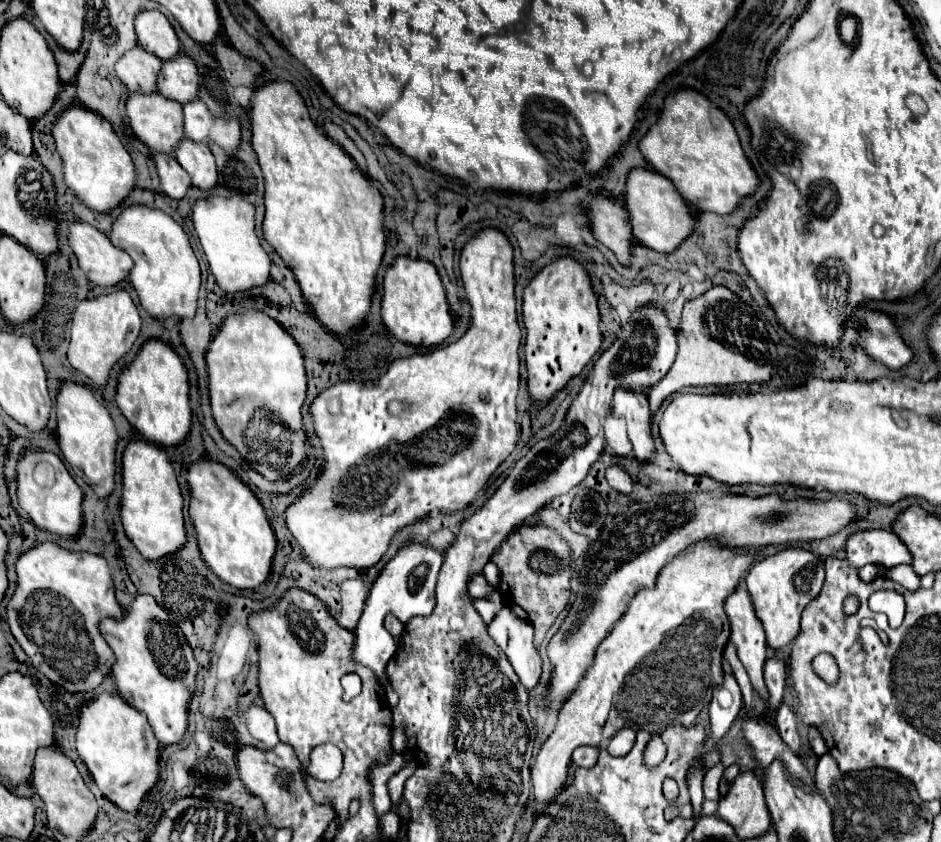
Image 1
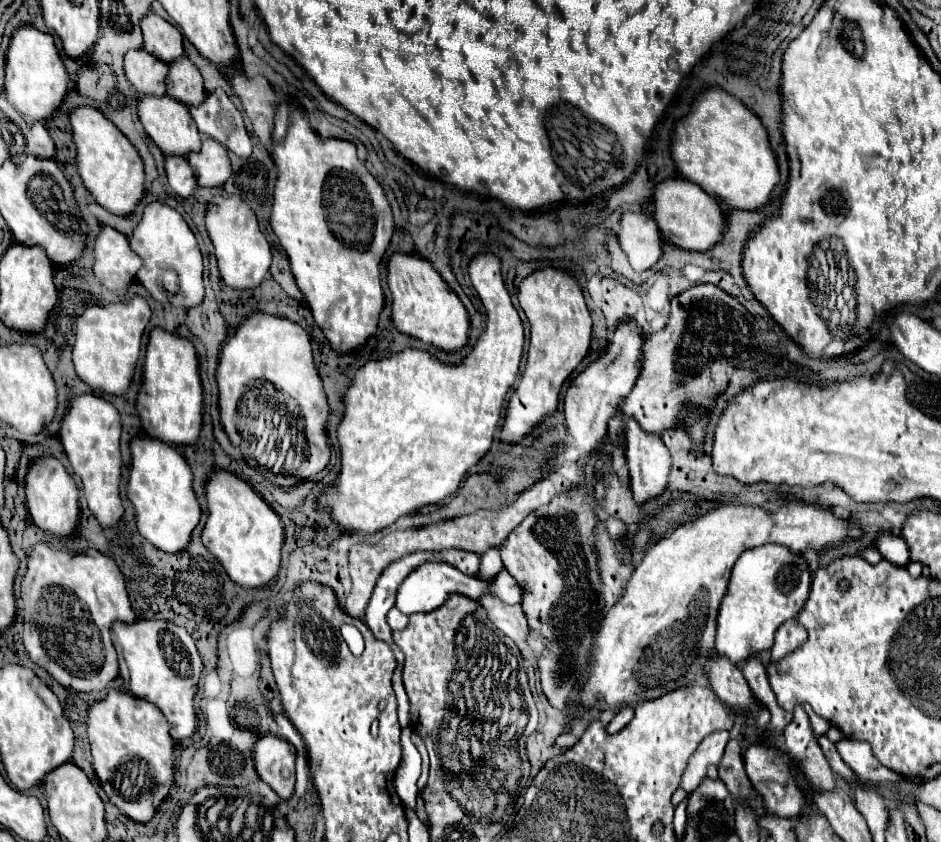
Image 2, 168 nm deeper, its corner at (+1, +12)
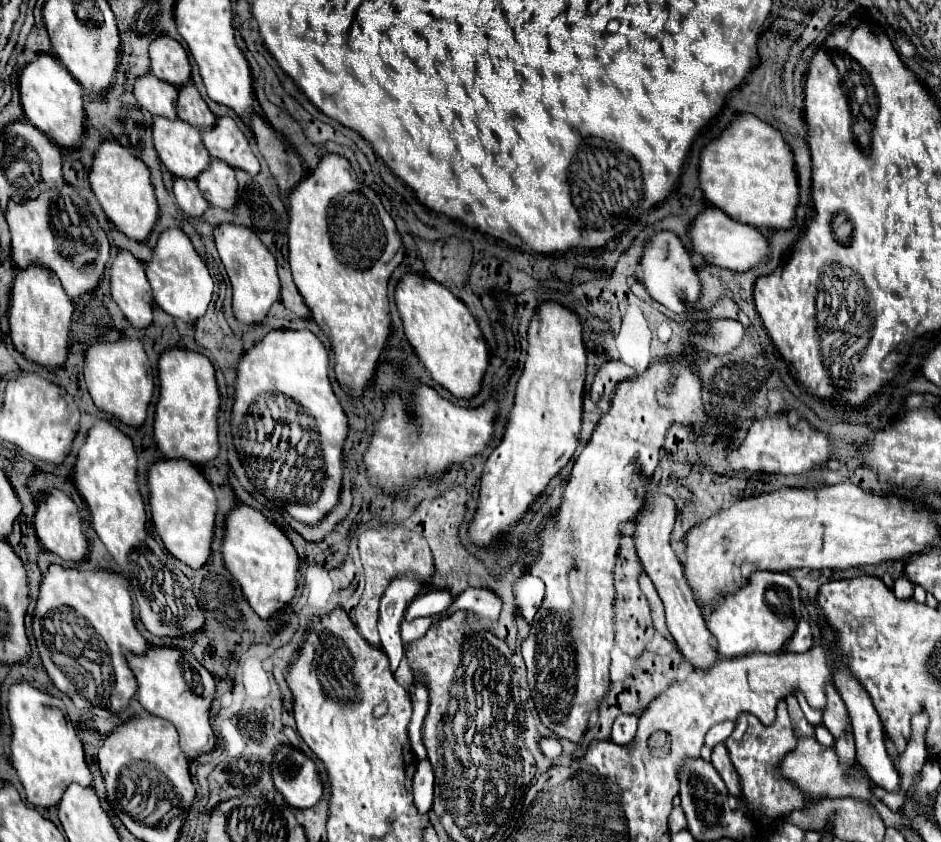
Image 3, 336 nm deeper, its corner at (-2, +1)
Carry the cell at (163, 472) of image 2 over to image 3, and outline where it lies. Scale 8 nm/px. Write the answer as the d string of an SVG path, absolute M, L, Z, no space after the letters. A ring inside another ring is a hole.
M163 459L149 469L149 505L153 527L167 551L181 563L201 569L211 557L217 499L199 467L183 459Z

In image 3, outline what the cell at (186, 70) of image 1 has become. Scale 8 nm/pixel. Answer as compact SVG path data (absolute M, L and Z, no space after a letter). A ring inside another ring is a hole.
M185 83L179 87L179 103L177 103L177 115L185 123L193 123L193 127L207 129L215 125L215 115L209 111L207 103L199 95L193 83Z

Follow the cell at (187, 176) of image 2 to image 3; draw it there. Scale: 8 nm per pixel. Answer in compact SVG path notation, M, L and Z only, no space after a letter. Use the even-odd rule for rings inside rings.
M175 179L173 193L175 193L179 207L189 217L201 217L205 213L205 209L209 207L209 203L203 199L195 179Z

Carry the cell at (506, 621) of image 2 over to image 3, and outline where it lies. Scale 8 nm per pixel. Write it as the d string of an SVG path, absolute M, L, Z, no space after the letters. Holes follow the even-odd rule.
M467 589L461 593L455 603L445 611L445 615L451 615L455 611L473 611L487 619L497 619L501 613L501 601L493 591L487 589Z

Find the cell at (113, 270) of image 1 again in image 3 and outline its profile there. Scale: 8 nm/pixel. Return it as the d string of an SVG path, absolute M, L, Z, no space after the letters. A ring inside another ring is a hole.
M119 251L111 267L111 295L135 329L143 329L153 323L153 295L145 277L145 265L139 259L135 259L129 251Z

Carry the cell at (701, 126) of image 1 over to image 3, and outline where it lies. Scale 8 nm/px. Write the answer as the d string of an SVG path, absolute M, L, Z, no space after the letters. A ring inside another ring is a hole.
M741 115L729 125L715 141L711 141L701 153L699 185L707 201L731 219L755 225L757 229L791 229L795 225L795 211L799 205L799 187L795 179L795 161L791 159L791 147L775 127L763 123L755 115Z

